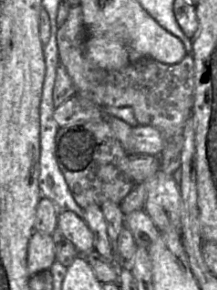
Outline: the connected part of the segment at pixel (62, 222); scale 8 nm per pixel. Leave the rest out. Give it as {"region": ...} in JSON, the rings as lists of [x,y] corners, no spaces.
{"region":[[[73,211],[59,212],[57,228],[66,239],[75,245],[78,253],[88,253],[95,250],[93,232],[87,223]]]}

